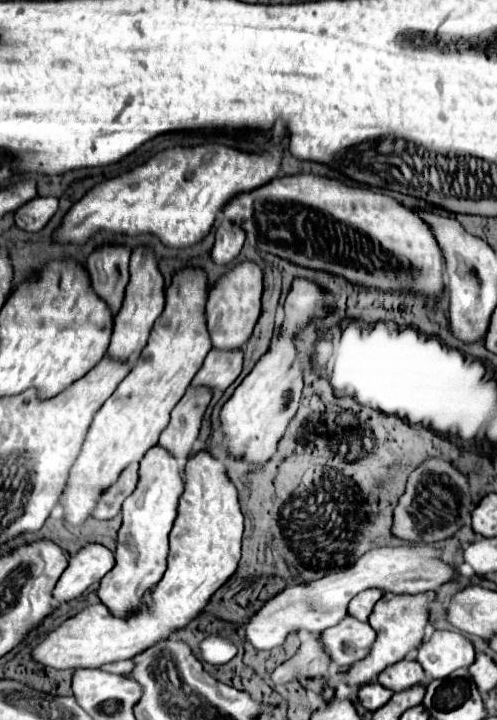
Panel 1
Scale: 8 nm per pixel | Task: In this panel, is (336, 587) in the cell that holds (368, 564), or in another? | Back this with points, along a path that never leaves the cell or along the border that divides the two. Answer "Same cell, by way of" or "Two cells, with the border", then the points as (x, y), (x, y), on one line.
Same cell, by way of (358, 575)

